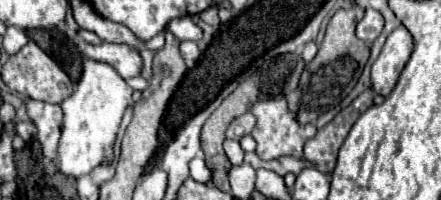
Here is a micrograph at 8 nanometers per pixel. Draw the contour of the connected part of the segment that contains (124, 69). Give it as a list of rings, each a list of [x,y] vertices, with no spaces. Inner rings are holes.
[[[78,41],[78,51],[82,53],[84,59],[92,61],[102,61],[108,63],[110,67],[116,69],[116,73],[124,79],[140,75],[142,69],[142,59],[134,47],[128,45],[116,45],[116,43],[100,43],[100,45],[90,45],[86,41]]]

